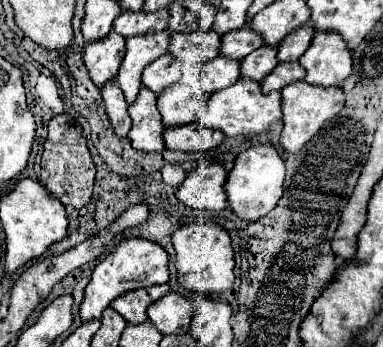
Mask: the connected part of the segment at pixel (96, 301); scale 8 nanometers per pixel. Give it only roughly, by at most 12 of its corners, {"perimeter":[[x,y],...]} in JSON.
{"perimeter":[[124,239],[96,265],[80,305],[100,319],[122,293],[168,283],[168,253]]}

